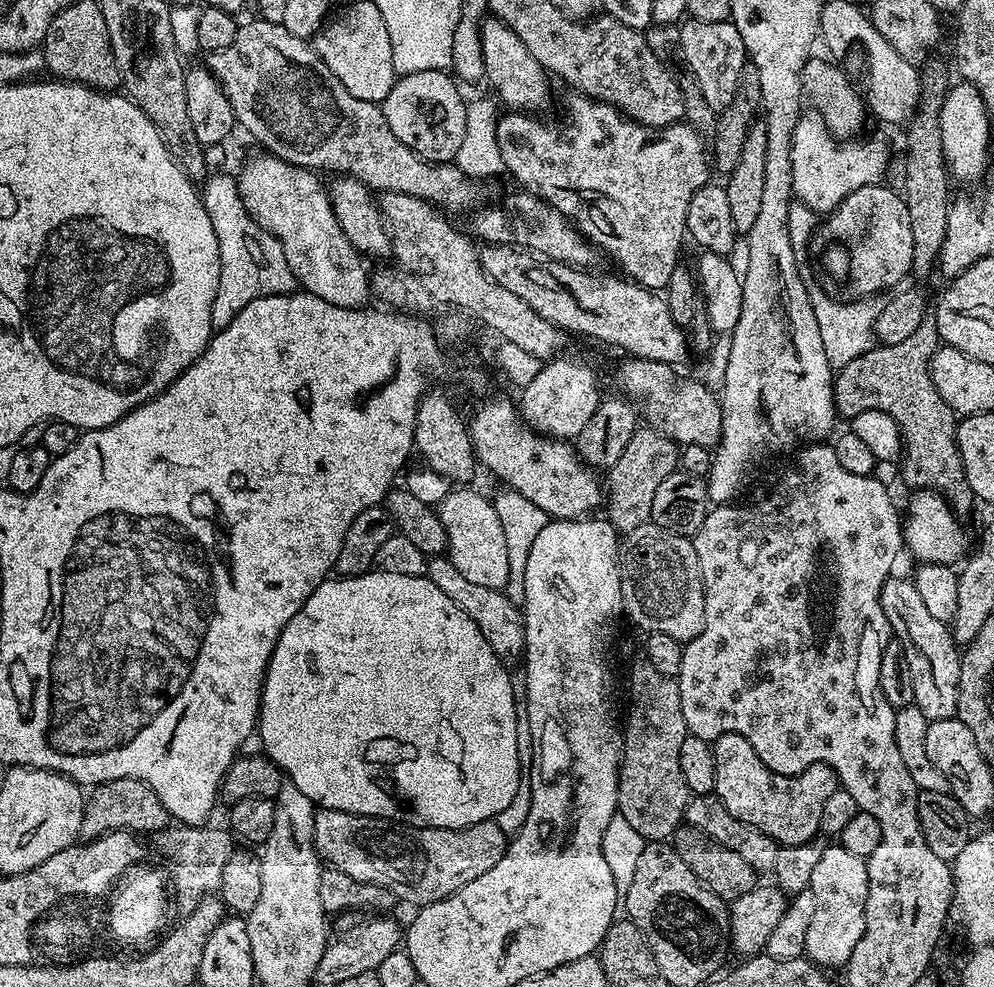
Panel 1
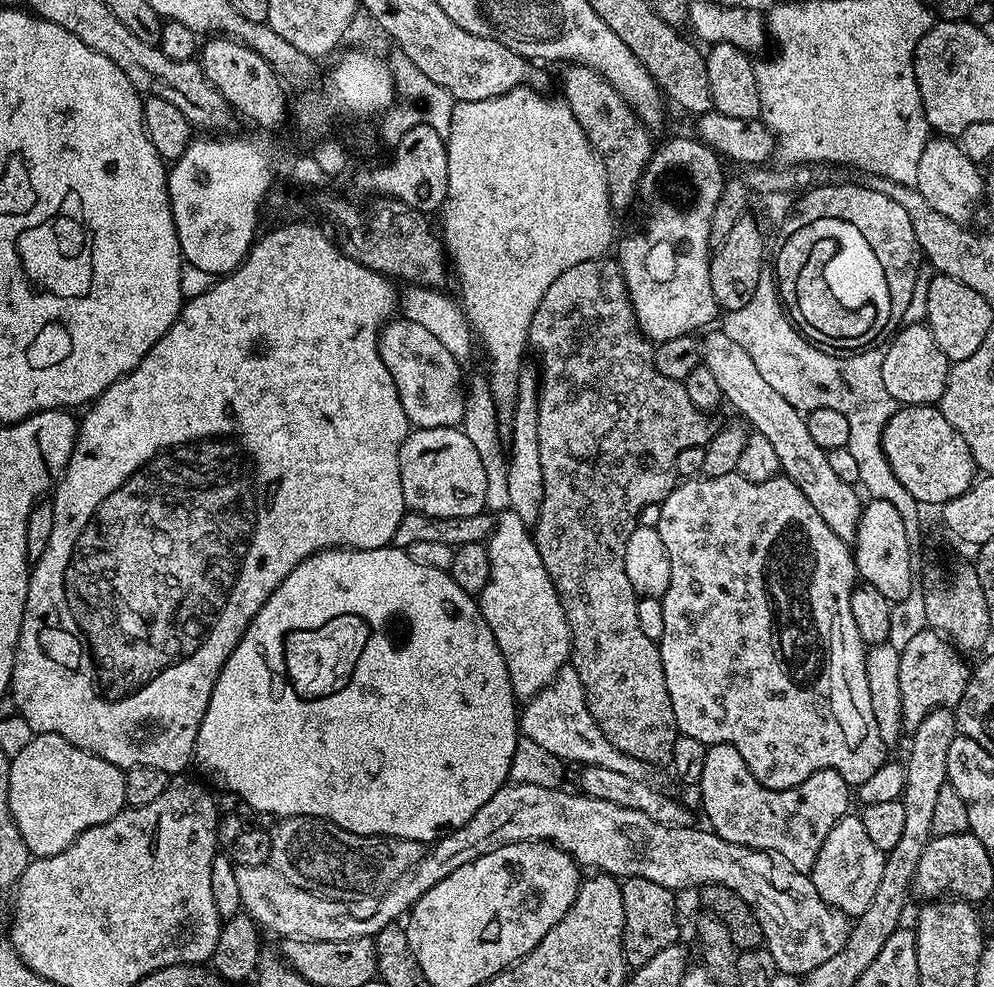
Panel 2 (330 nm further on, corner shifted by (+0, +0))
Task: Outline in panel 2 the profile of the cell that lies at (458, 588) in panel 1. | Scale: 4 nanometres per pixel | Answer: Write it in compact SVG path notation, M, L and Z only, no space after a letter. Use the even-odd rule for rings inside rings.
M570 662L561 666L552 683L547 684L538 695L523 705L518 716L518 728L523 736L530 738L530 742L538 742L538 746L550 750L550 754L554 754L561 762L573 760L579 766L618 770L618 774L645 779L646 765L622 754L622 750L615 748L606 738L606 734L602 734L598 722L586 706L584 687L578 678L578 670L574 670Z

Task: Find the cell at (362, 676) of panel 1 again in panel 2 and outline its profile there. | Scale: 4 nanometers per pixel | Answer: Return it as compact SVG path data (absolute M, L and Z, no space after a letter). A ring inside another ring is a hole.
M395 546L374 550L327 548L325 552L316 552L310 558L303 560L301 564L294 566L294 570L290 570L290 574L286 574L286 578L282 578L282 582L274 590L274 594L270 594L270 598L266 598L262 610L258 610L256 617L249 622L246 634L242 634L238 646L234 646L230 658L226 658L226 662L218 674L218 682L214 682L214 690L210 694L206 714L198 726L194 760L197 765L200 763L210 775L220 776L221 782L225 784L223 787L240 797L252 812L268 812L274 818L317 816L334 822L338 826L342 826L342 830L350 830L354 834L393 836L403 840L416 840L419 844L428 846L439 840L444 833L453 832L458 826L466 826L466 822L470 822L470 818L474 818L474 814L478 814L478 810L482 810L482 806L486 806L486 802L490 802L490 798L494 798L494 794L498 794L502 785L509 783L510 766L514 758L517 739L518 701L515 694L512 693L510 674L506 670L502 650L498 650L498 642L494 642L494 634L490 630L486 618L480 612L479 603L473 596L466 594L466 590L462 590L462 586L458 586L458 582L454 582L454 578L447 572L434 570L431 566L421 566L419 562L412 561L403 548Z

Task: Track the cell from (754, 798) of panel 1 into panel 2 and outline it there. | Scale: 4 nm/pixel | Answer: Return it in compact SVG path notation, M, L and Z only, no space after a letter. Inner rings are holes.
M729 744L708 745L698 791L700 800L704 803L704 816L708 819L707 827L711 831L726 842L757 848L759 852L770 852L799 872L811 873L818 858L818 850L822 850L822 842L826 842L826 834L830 834L836 823L850 812L850 785L842 778L842 774L834 770L818 770L810 774L810 778L806 778L806 782L802 782L798 787L779 792L762 786L762 782L758 782L754 774L750 774L742 754L738 754L738 750L734 750L734 746Z

